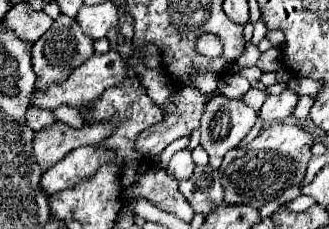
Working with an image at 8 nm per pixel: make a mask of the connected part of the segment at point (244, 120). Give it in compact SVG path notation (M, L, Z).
M216 97L206 105L200 125L200 147L210 157L224 157L230 149L242 143L242 139L254 127L256 113L240 99Z

